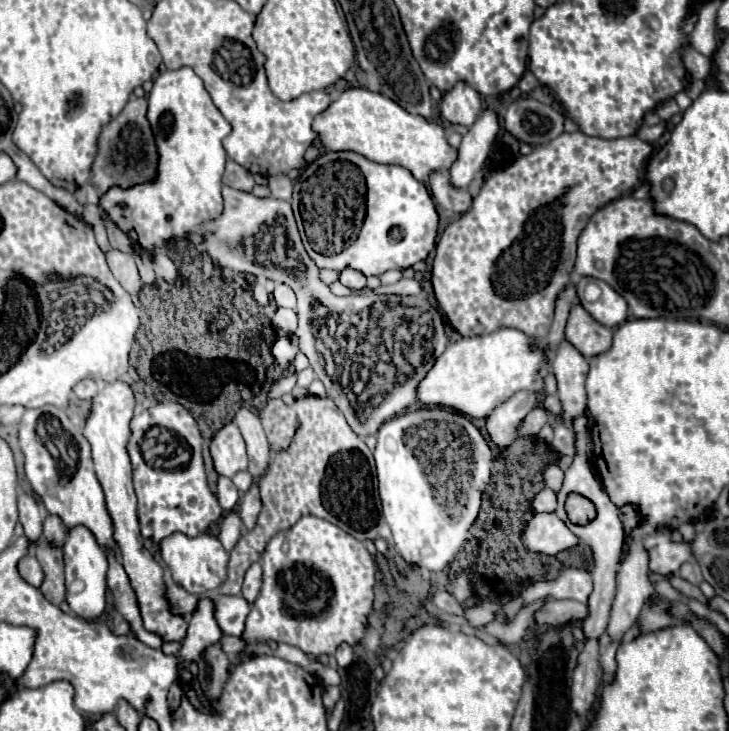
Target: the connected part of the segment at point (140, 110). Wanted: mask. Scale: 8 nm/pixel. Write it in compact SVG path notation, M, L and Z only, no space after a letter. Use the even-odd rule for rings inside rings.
M129 98L121 114L103 128L99 138L99 152L91 168L91 182L99 192L109 190L109 186L133 186L133 182L149 182L155 176L157 168L157 148L147 120L147 100Z

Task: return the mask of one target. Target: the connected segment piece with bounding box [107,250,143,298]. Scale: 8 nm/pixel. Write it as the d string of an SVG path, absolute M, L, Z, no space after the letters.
M111 250L107 254L107 264L109 264L113 276L119 280L119 284L133 298L137 298L137 294L143 288L143 284L141 284L141 278L139 278L139 272L137 272L137 266L135 266L133 256L131 254L125 254L125 252L119 252L119 250Z

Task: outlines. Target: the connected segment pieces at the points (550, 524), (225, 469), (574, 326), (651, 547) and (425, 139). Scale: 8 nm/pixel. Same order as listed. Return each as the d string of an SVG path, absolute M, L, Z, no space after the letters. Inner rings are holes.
M553 512L535 514L525 530L525 546L537 554L555 556L567 548L577 546L577 542L579 538Z
M233 422L225 424L211 440L211 458L215 464L217 474L223 476L233 476L239 470L247 470L247 450L245 442L241 438L241 432Z
M573 306L567 328L565 328L565 338L585 356L597 356L605 350L609 350L611 340L613 340L613 330L601 326L595 318L589 316L589 312L583 306Z
M663 530L659 534L653 534L645 540L645 548L649 550L649 568L651 572L671 576L677 574L683 562L689 562L693 558L691 548L687 548L685 542L671 542L671 532Z
M361 86L343 90L327 110L317 114L313 120L313 132L325 150L351 150L377 164L403 166L421 182L427 182L433 170L449 172L449 166L457 156L447 144L445 132L439 124L413 116L397 106L391 98Z

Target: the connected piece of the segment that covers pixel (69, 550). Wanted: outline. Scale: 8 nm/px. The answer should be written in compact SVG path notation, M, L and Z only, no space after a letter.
M75 526L69 530L69 540L63 544L65 558L65 588L67 604L71 612L83 620L95 620L105 610L105 592L107 592L107 558L105 550L99 546L93 532L85 526Z

